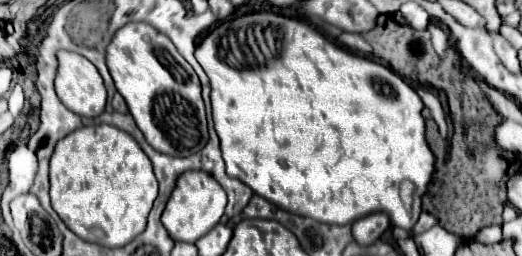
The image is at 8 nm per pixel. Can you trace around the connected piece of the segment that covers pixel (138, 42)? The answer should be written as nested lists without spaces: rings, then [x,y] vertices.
[[[128,23],[122,29],[118,29],[118,33],[114,35],[106,51],[108,51],[106,65],[110,69],[114,85],[118,93],[126,99],[128,109],[138,129],[144,133],[146,141],[156,151],[168,153],[168,155],[186,157],[186,155],[198,153],[208,143],[208,123],[206,123],[204,101],[200,95],[200,79],[196,71],[192,69],[192,65],[178,53],[174,43],[170,43],[170,39],[164,33],[150,27],[148,23]]]

